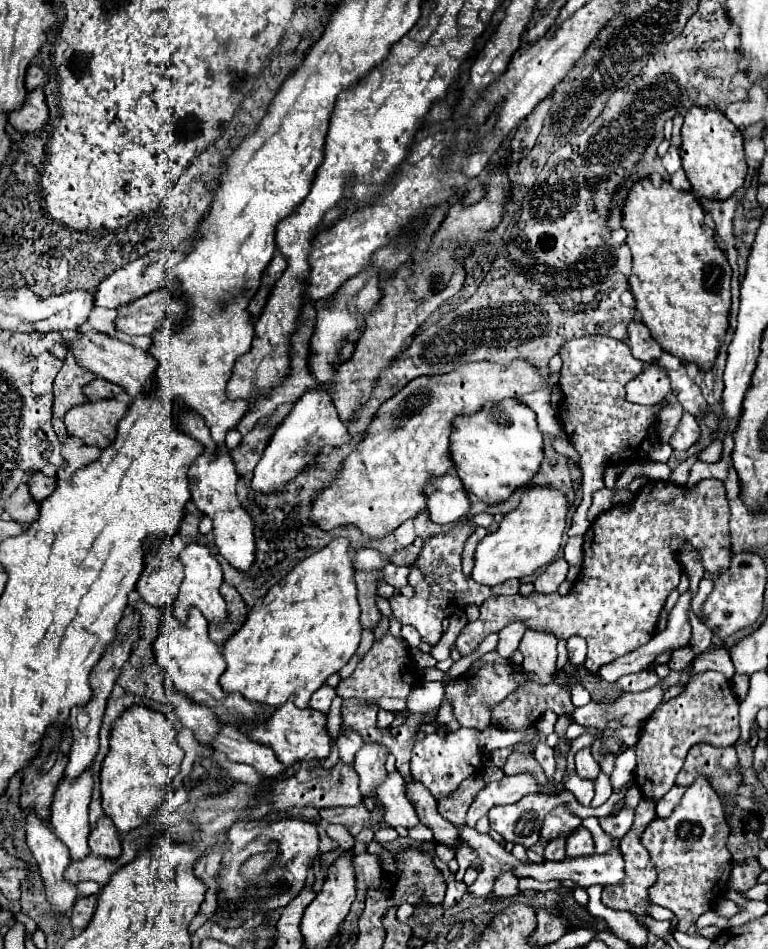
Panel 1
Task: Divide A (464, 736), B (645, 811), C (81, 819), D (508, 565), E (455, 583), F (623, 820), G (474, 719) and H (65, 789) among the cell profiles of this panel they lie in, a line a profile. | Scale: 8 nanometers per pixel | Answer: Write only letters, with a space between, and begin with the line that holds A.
A
B
C H
D
E
F
G

